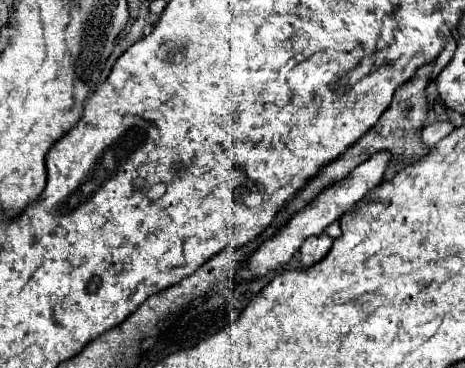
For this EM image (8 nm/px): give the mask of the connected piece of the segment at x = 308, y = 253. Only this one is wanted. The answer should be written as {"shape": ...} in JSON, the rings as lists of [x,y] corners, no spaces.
{"shape":[[[320,233],[320,235],[312,235],[308,237],[302,247],[300,247],[300,261],[304,267],[310,267],[314,263],[318,263],[332,247],[334,239],[328,237],[326,233]]]}

